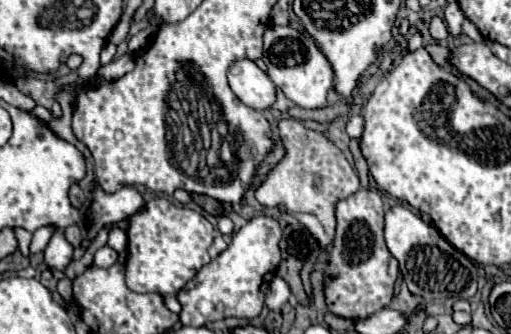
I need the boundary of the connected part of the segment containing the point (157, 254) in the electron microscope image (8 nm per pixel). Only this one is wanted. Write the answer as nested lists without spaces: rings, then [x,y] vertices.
[[[155,198],[147,202],[145,212],[133,214],[127,236],[127,286],[135,292],[179,292],[205,264],[211,262],[207,252],[213,242],[211,222],[187,206],[175,206],[167,198]]]

